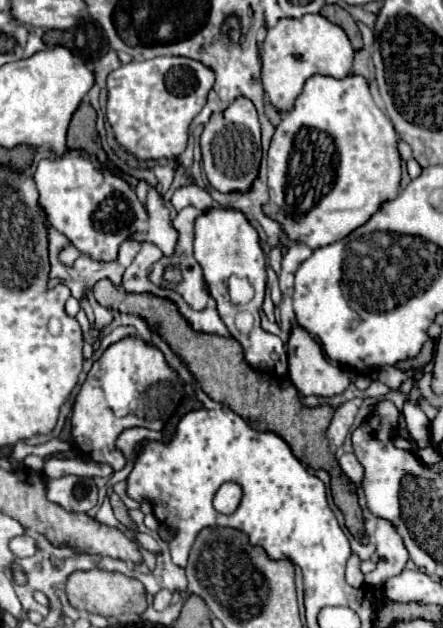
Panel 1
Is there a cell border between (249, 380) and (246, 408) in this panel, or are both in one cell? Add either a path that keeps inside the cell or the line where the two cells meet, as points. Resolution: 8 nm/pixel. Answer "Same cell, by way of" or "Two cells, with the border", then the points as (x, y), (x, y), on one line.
Same cell, by way of (249, 394)

